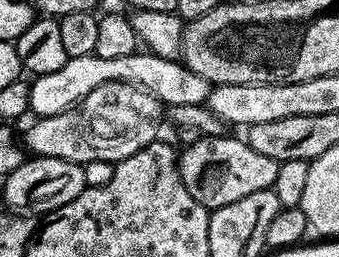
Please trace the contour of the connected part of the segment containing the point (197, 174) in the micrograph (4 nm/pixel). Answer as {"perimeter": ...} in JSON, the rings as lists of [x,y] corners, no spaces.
{"perimeter":[[[196,137],[196,142],[189,143],[177,158],[179,175],[185,188],[189,188],[189,196],[208,211],[233,204],[252,192],[272,189],[277,180],[279,163],[269,160],[269,156],[261,156],[261,152],[253,152],[242,137],[229,137]]]}

